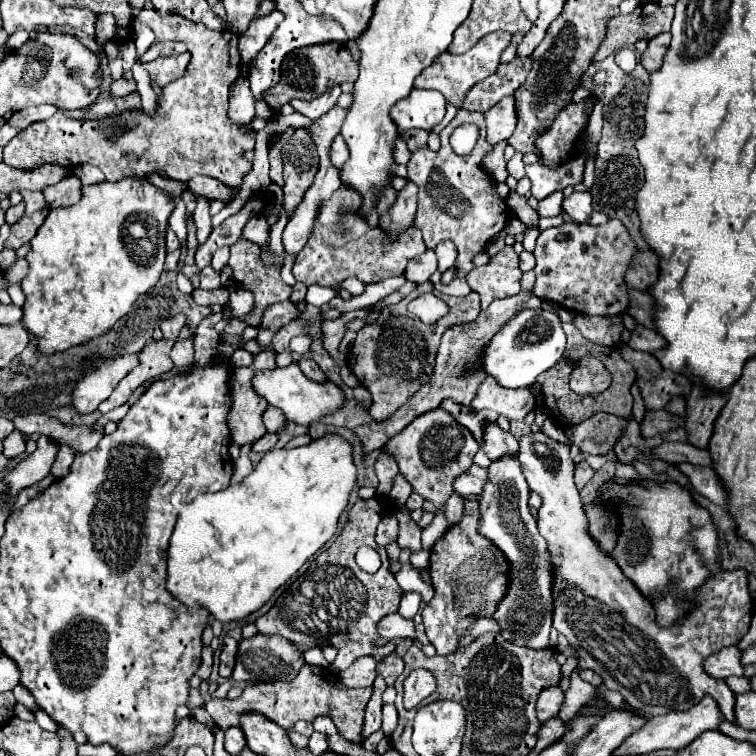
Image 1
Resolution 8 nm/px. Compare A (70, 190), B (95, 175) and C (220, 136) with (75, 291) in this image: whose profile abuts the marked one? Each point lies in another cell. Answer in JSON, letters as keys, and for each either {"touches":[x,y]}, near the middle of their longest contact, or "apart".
{"A":{"touches":[73,203]},"B":{"touches":[94,183]},"C":{"touches":[124,178]}}

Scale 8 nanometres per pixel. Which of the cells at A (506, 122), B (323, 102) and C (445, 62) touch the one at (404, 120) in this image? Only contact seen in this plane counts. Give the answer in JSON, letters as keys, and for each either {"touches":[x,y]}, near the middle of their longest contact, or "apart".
{"A":"apart","B":"apart","C":{"touches":[435,90]}}

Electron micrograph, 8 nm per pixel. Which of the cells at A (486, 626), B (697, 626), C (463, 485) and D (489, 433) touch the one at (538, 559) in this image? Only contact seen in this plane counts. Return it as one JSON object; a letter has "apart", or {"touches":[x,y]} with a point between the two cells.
{"A":{"touches":[498,624]},"B":{"touches":[550,570]},"C":{"touches":[485,483]},"D":{"touches":[504,455]}}

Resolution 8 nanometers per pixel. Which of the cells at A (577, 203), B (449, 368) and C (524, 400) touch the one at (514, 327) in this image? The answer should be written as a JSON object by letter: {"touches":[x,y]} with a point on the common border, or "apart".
{"A":"apart","B":{"touches":[491,339]},"C":{"touches":[504,385]}}

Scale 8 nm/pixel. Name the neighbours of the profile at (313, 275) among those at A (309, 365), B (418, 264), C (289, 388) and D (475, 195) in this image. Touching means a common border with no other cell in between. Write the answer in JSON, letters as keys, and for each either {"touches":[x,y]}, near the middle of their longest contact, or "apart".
{"A":"apart","B":{"touches":[411,259]},"C":"apart","D":{"touches":[422,236]}}

